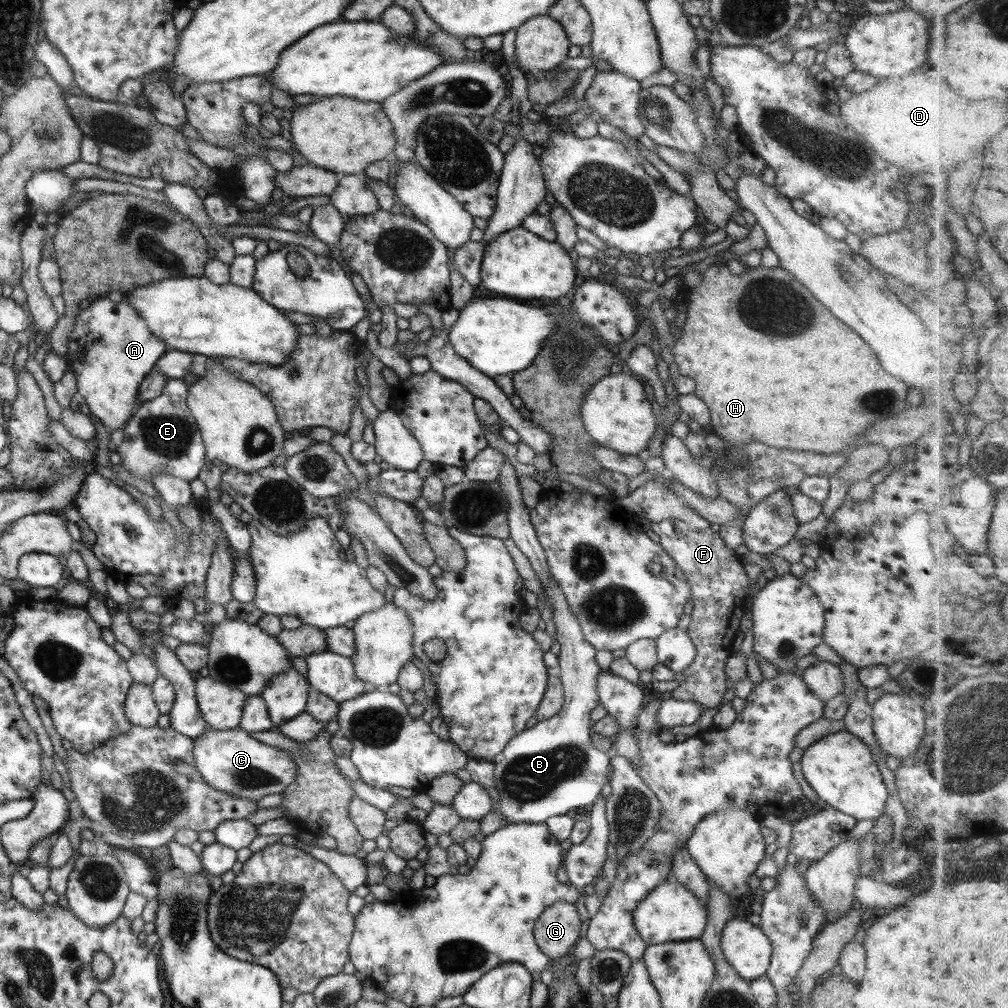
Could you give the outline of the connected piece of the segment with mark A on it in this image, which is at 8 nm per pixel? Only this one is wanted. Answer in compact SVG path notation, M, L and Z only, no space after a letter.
M107 296L94 299L90 301L88 307L77 311L77 315L73 317L73 327L67 333L66 347L65 358L68 361L69 370L72 370L75 375L79 396L85 400L89 413L93 414L109 431L123 430L127 419L137 408L139 384L152 370L157 359L167 351L167 347L149 332L145 321L137 315L137 311L129 303L125 300L114 302Z

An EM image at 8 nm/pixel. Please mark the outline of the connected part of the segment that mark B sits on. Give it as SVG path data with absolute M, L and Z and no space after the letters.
M504 456L496 480L499 480L499 488L501 488L503 498L507 498L507 502L509 502L509 511L507 511L508 538L523 553L523 556L527 557L541 588L544 588L544 592L552 605L551 612L553 613L553 623L555 623L556 640L560 647L556 656L558 659L556 673L562 684L563 705L552 718L537 722L532 728L513 735L513 738L509 739L500 754L495 756L493 759L493 780L495 780L495 790L499 794L499 800L497 800L497 804L493 804L490 812L495 812L501 818L505 818L507 825L519 824L519 822L541 824L549 816L565 815L570 810L579 810L585 808L585 806L591 806L600 795L601 786L608 782L607 765L611 760L607 758L605 752L596 750L591 744L590 737L590 725L592 724L590 713L599 702L599 696L597 696L597 690L595 690L595 681L597 681L597 675L601 670L594 660L596 651L583 639L577 620L566 606L564 597L556 588L554 580L550 578L549 566L547 566L543 549L537 540L533 525L530 523L528 508L523 507L515 470Z

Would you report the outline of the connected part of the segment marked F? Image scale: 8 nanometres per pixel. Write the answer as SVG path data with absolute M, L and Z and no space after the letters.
M645 481L629 495L613 500L627 514L648 520L649 529L659 537L658 545L677 563L690 589L693 611L686 633L696 654L693 661L681 670L683 681L670 693L675 700L693 701L703 709L715 708L721 704L730 684L723 666L732 653L732 641L745 611L747 577L740 557L723 544L718 533L709 529L709 522L687 507L669 487L657 481Z

